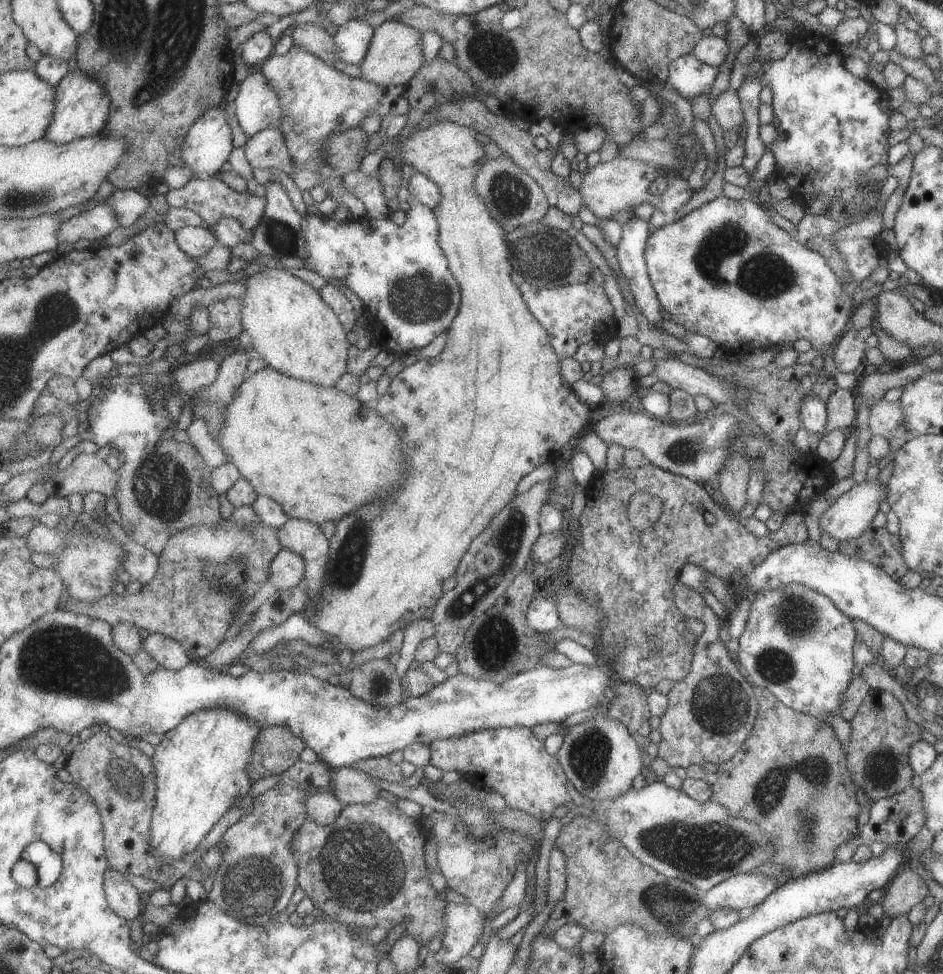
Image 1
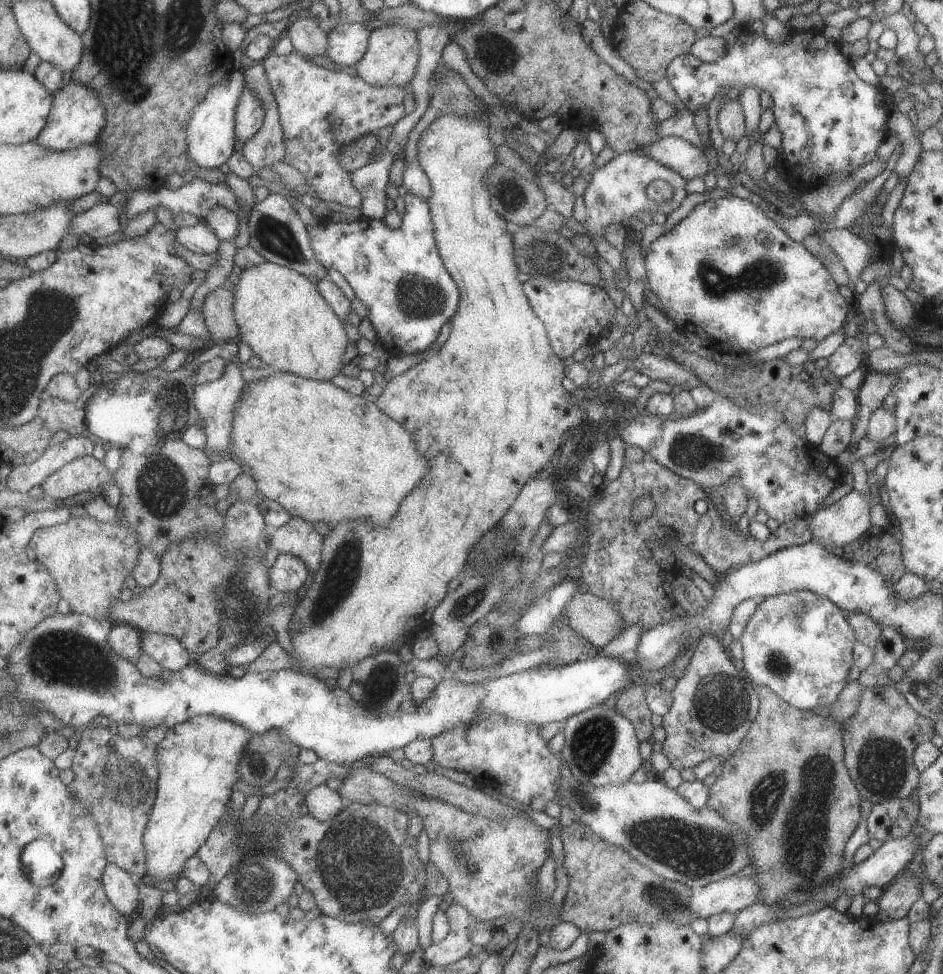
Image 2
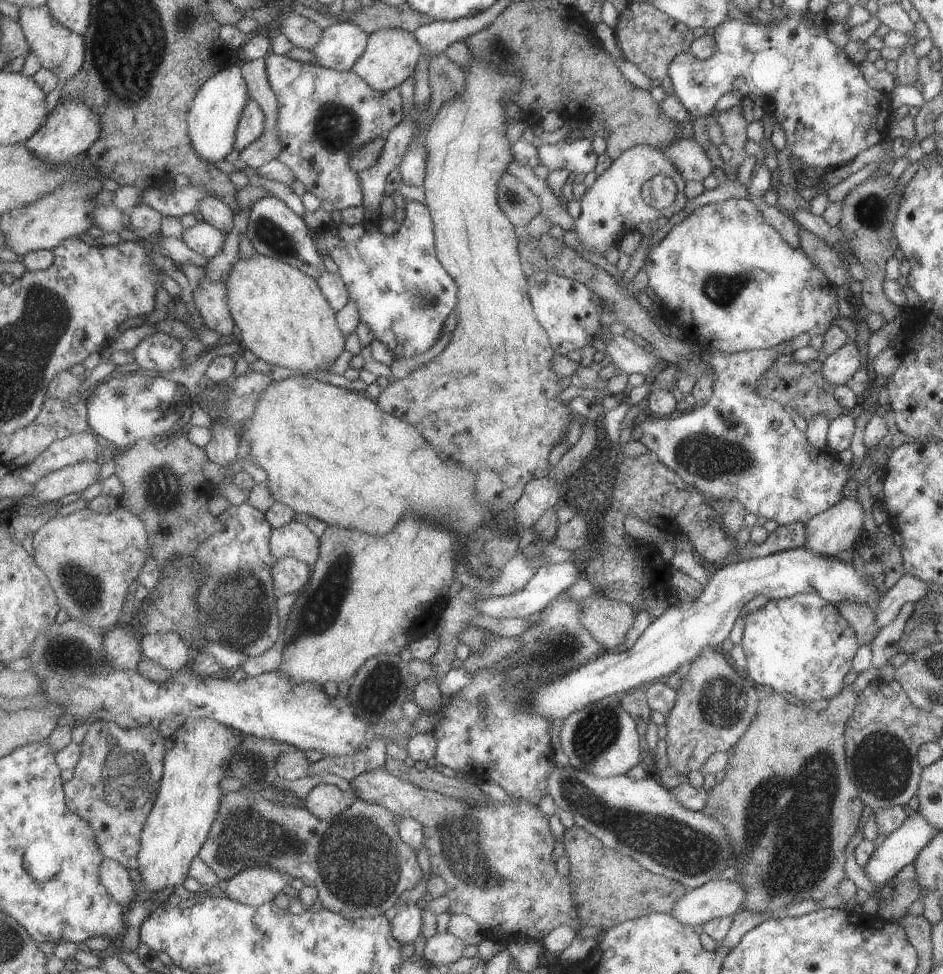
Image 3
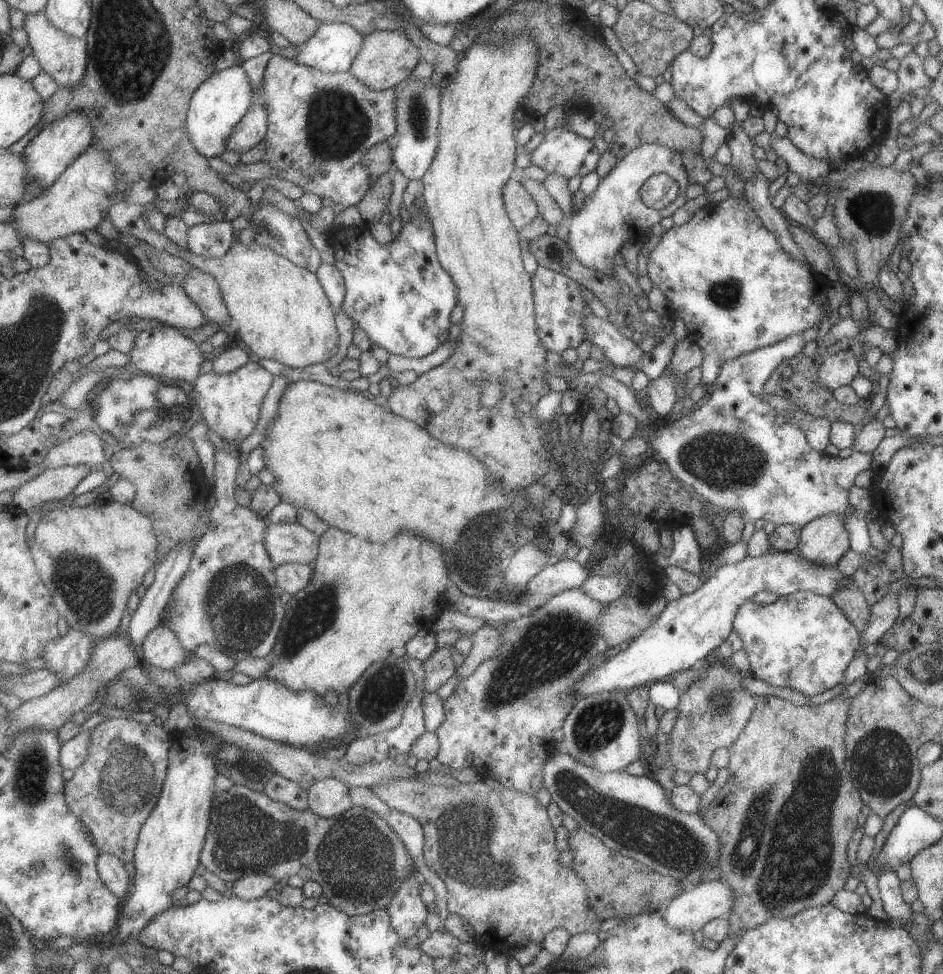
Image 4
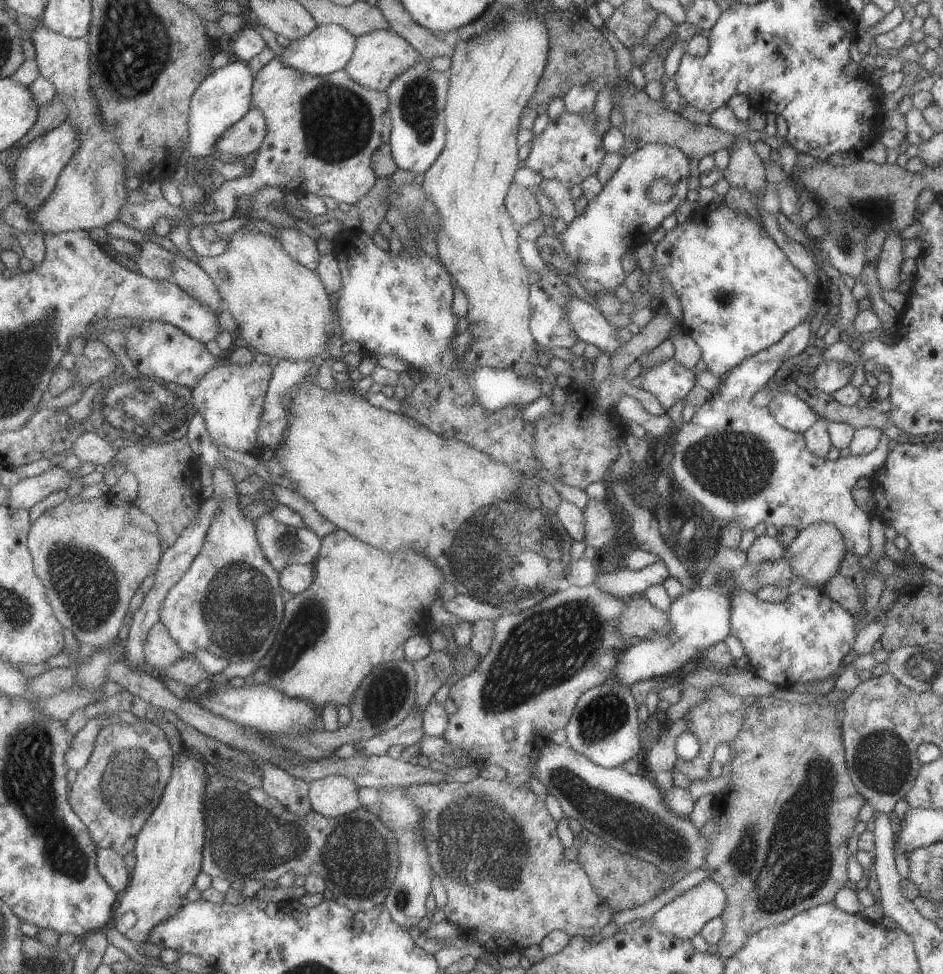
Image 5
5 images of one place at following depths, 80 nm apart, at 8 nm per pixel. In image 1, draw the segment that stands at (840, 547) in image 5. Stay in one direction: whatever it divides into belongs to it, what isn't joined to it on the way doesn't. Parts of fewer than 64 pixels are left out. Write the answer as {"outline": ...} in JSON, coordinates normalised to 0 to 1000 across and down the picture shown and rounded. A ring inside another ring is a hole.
{"outline":[[[915,493],[894,505],[869,531],[869,544],[885,556],[911,551],[923,541],[932,515],[940,512],[941,499],[931,493]]]}

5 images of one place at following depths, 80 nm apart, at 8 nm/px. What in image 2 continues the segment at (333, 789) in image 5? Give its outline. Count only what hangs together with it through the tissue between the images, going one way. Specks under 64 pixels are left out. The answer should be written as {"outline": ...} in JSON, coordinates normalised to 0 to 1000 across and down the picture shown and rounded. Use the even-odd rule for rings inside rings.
{"outline":[[[338,806],[327,813],[326,823],[329,836],[340,844],[353,842],[370,828],[359,811],[353,812],[346,806]]]}

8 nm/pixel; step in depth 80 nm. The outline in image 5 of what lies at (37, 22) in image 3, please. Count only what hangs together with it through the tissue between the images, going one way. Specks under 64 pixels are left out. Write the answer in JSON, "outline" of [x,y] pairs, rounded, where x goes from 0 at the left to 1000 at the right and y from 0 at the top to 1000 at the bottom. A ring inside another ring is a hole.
{"outline":[[[46,21],[39,27],[39,31],[31,36],[34,45],[38,51],[38,62],[42,69],[45,78],[54,82],[58,86],[62,98],[65,99],[67,107],[71,109],[71,124],[83,131],[84,144],[86,150],[80,160],[75,162],[75,167],[71,168],[69,175],[62,185],[62,192],[58,193],[57,200],[43,214],[32,218],[32,224],[41,231],[41,237],[46,240],[52,238],[72,238],[82,236],[97,237],[99,234],[110,235],[113,230],[121,226],[126,227],[130,214],[137,209],[135,205],[135,196],[137,193],[133,190],[135,184],[134,157],[130,156],[128,146],[120,138],[118,131],[109,125],[109,113],[105,101],[101,99],[101,92],[97,88],[97,47],[93,38],[75,40],[60,33],[54,33],[46,24]]]}

